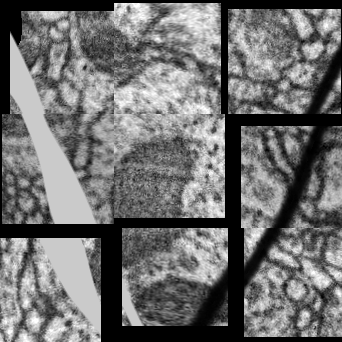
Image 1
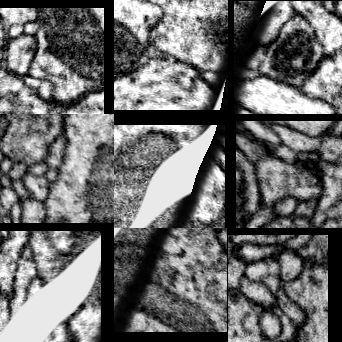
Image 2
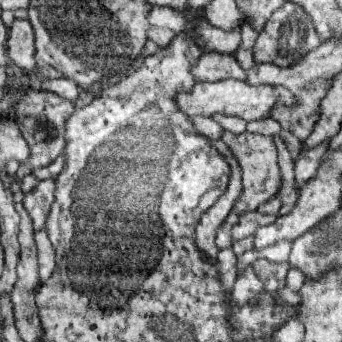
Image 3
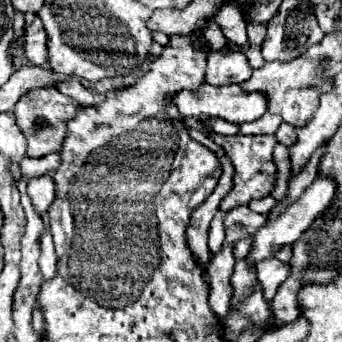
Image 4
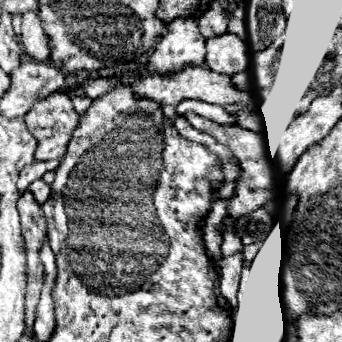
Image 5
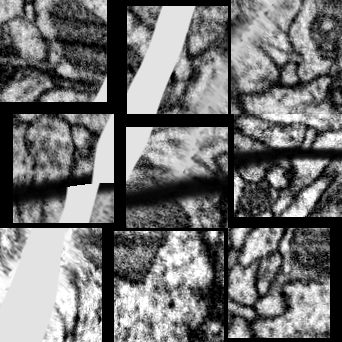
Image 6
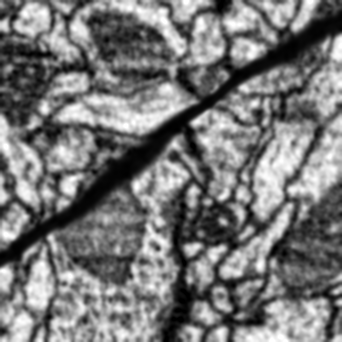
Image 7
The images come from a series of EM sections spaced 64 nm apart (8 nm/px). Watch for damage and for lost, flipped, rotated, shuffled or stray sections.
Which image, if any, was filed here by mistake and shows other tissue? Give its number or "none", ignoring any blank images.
none

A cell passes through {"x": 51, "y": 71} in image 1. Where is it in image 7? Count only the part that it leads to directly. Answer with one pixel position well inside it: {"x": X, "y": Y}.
{"x": 68, "y": 55}

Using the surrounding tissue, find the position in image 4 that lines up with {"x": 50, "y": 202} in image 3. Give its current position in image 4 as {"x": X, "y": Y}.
{"x": 52, "y": 198}

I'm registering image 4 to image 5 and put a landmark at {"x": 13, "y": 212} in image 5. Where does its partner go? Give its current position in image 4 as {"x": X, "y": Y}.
{"x": 21, "y": 217}

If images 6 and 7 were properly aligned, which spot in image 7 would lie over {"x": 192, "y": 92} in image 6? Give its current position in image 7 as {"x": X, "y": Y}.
{"x": 177, "y": 60}

